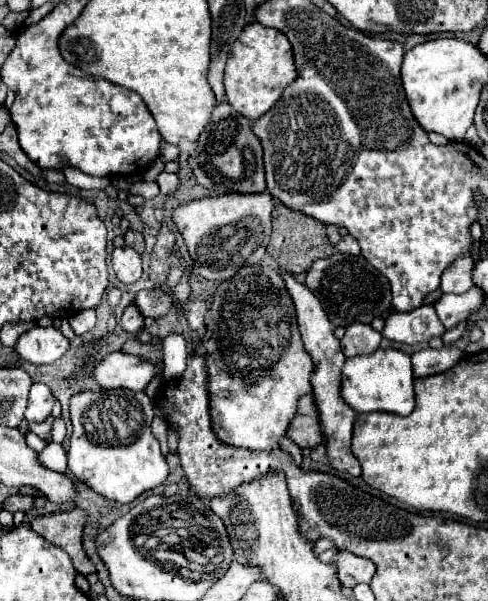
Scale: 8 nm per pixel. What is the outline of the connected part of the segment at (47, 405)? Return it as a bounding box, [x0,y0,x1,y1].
[25,384,55,424]

